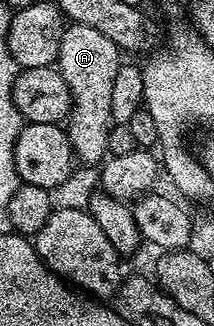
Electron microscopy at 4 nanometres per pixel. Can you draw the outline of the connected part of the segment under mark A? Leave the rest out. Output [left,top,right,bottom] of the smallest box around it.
[57,24,121,167]

